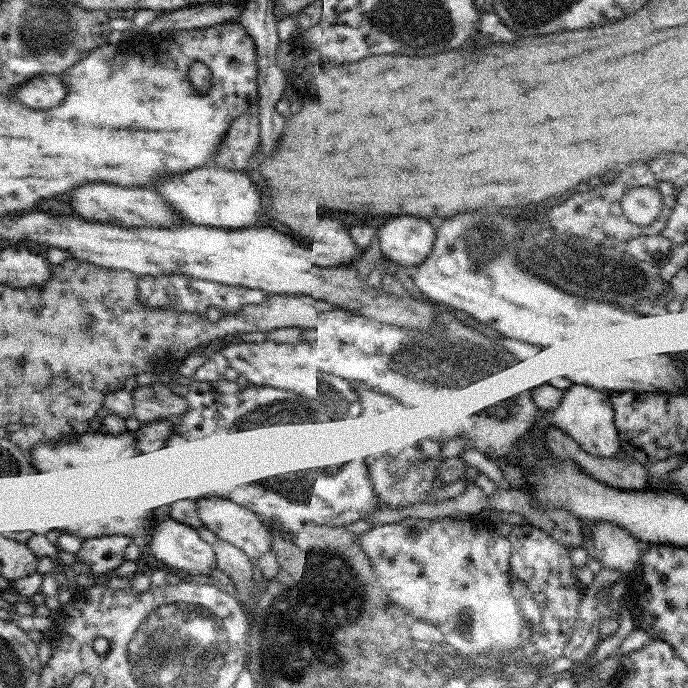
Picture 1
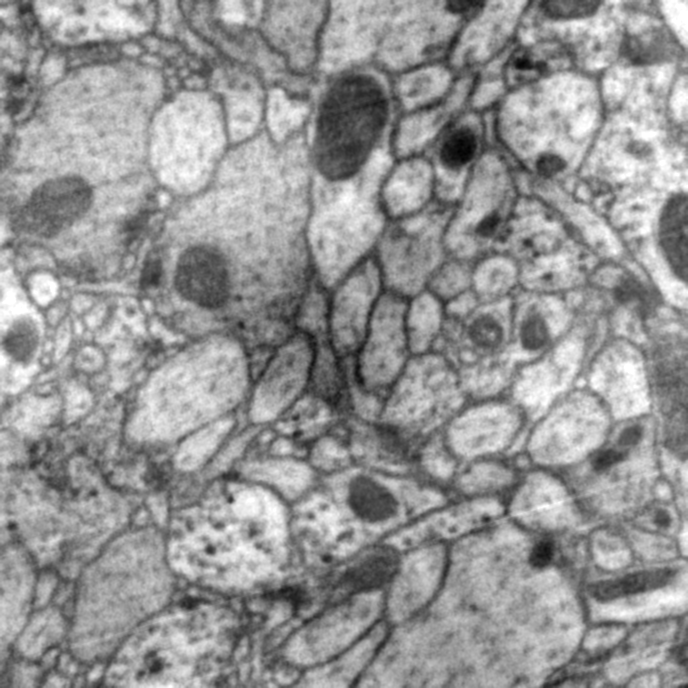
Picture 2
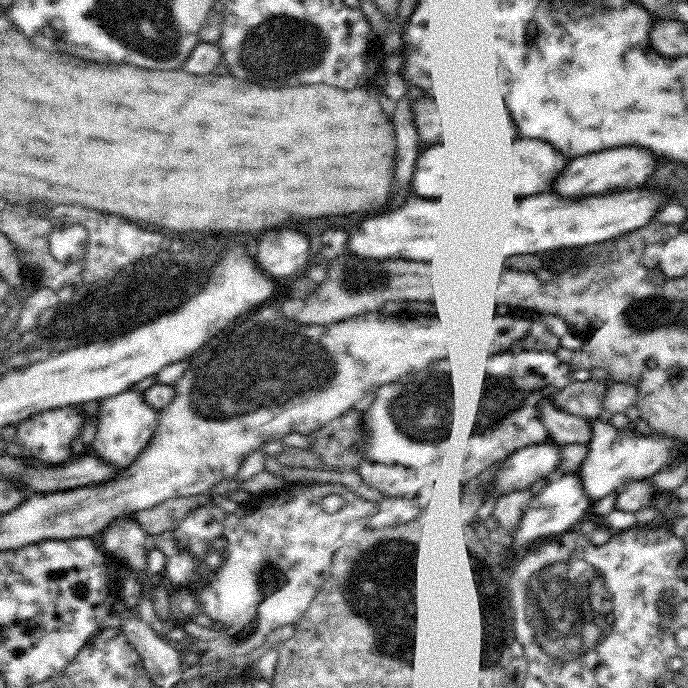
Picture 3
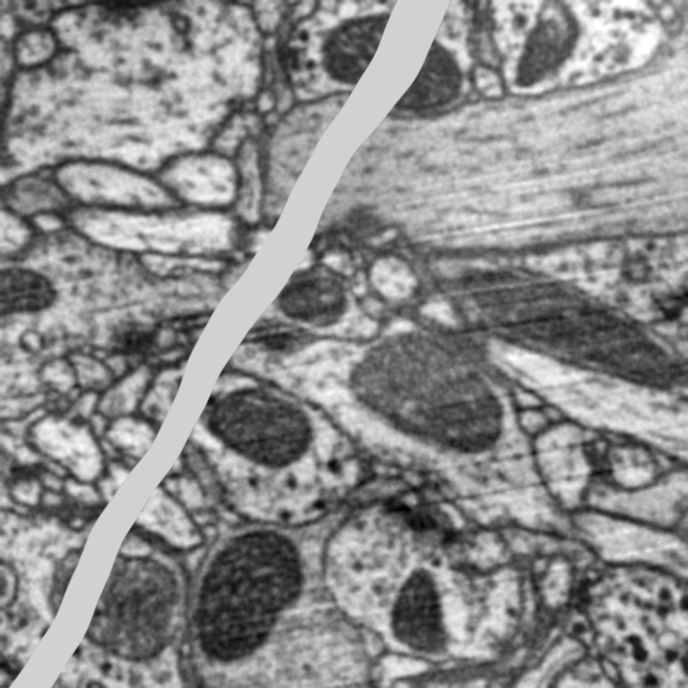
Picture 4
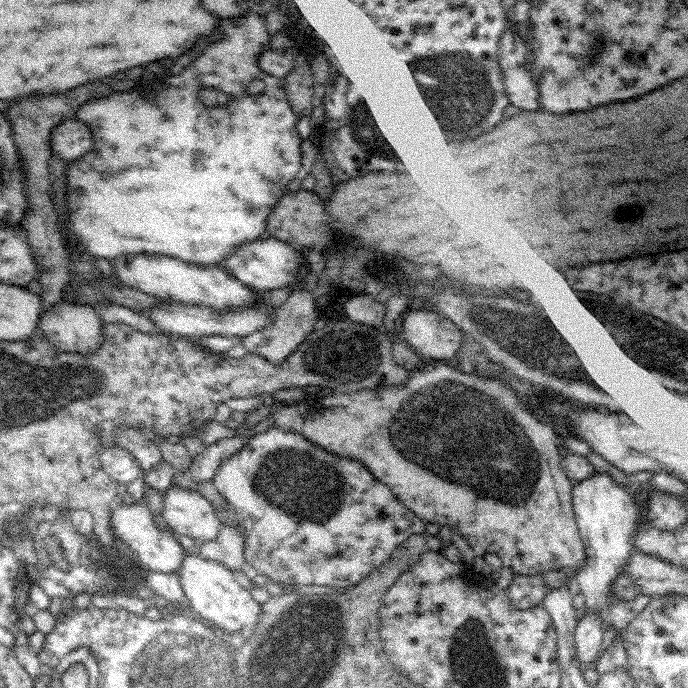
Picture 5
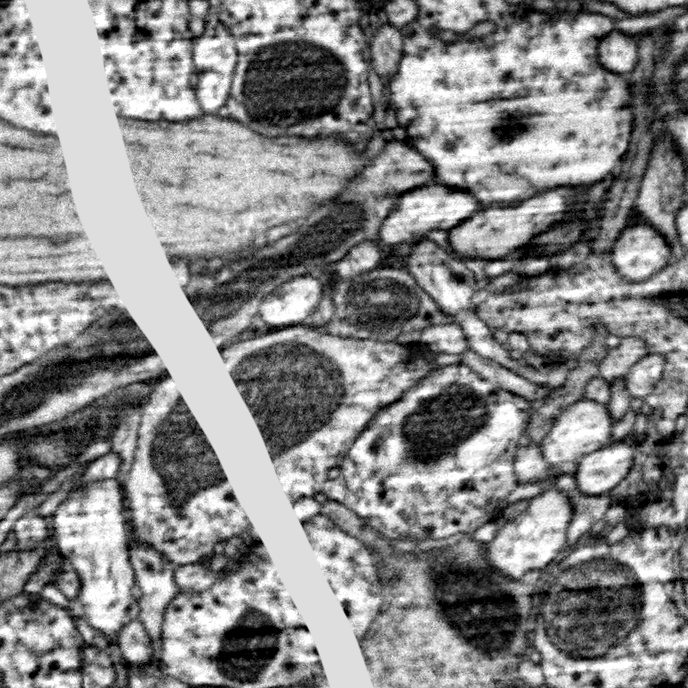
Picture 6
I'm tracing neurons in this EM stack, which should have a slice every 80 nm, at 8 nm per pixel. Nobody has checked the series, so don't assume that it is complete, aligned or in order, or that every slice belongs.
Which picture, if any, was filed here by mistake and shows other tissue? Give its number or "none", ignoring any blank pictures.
2

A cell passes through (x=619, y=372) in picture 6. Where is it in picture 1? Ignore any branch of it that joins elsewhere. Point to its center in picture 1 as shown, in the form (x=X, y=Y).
(x=154, y=402)

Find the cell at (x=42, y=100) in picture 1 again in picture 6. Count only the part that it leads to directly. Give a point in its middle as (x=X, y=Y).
(x=616, y=51)

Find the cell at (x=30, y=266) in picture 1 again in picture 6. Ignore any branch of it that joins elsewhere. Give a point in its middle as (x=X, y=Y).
(x=640, y=252)

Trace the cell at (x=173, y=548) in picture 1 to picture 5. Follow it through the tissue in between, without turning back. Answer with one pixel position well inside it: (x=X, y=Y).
(x=211, y=588)

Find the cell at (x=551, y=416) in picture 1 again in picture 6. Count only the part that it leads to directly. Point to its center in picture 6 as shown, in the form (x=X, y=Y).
(x=89, y=529)

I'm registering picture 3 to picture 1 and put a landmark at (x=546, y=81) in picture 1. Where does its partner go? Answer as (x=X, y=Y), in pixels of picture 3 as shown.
(x=145, y=110)

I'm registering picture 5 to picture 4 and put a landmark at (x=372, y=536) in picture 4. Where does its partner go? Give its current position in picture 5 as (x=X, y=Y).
(x=421, y=583)

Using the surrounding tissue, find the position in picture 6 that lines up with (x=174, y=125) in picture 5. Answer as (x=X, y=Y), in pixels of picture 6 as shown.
(x=519, y=54)

